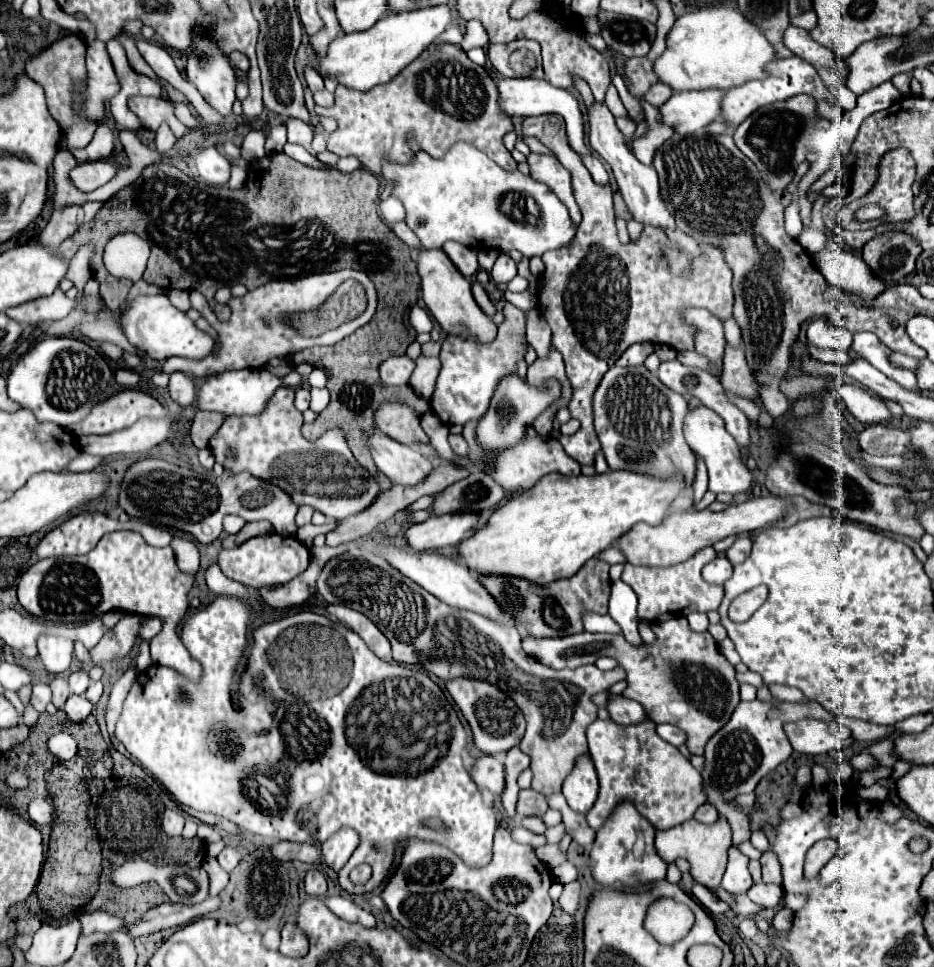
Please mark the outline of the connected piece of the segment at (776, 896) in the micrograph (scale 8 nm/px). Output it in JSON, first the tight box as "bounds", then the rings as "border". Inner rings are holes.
{"bounds":[748,883,782,909],"border":[[[756,883],[750,887],[748,891],[748,897],[766,907],[766,909],[776,909],[780,907],[780,901],[782,901],[782,887],[780,885],[766,885],[766,883]]]}

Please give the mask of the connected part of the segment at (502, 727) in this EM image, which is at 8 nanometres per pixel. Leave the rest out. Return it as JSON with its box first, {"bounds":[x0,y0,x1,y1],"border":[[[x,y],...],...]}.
{"bounds":[446,677,526,755],"border":[[[466,677],[448,681],[446,689],[452,695],[454,703],[460,707],[464,719],[468,721],[472,729],[474,745],[482,753],[500,755],[500,753],[510,751],[522,741],[524,731],[526,731],[526,721],[524,721],[522,711],[516,707],[516,703],[506,693],[502,693],[500,689],[496,689],[494,685],[486,681],[476,681],[476,679],[466,679]]]}

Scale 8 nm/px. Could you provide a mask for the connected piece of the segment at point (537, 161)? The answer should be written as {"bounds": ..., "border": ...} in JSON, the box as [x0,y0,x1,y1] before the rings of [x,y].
{"bounds":[528,153,580,225],"border":[[[530,153],[528,165],[530,165],[530,177],[534,181],[548,185],[556,193],[556,197],[568,207],[572,221],[578,225],[580,223],[580,209],[578,209],[574,195],[572,195],[570,173],[562,167],[562,163],[554,155]]]}

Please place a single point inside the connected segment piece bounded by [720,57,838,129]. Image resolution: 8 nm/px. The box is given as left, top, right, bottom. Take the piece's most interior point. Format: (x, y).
(786, 77)

